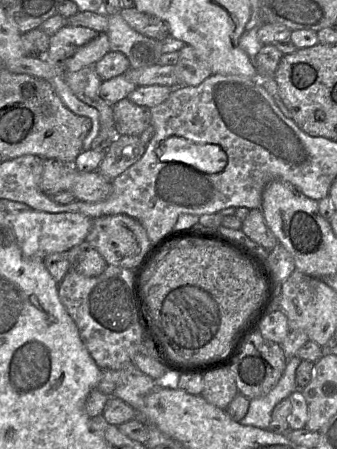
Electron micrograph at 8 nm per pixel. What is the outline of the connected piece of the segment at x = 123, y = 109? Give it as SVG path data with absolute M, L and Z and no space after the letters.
M128 98L112 106L114 127L119 136L140 136L151 125L149 108L138 106Z

